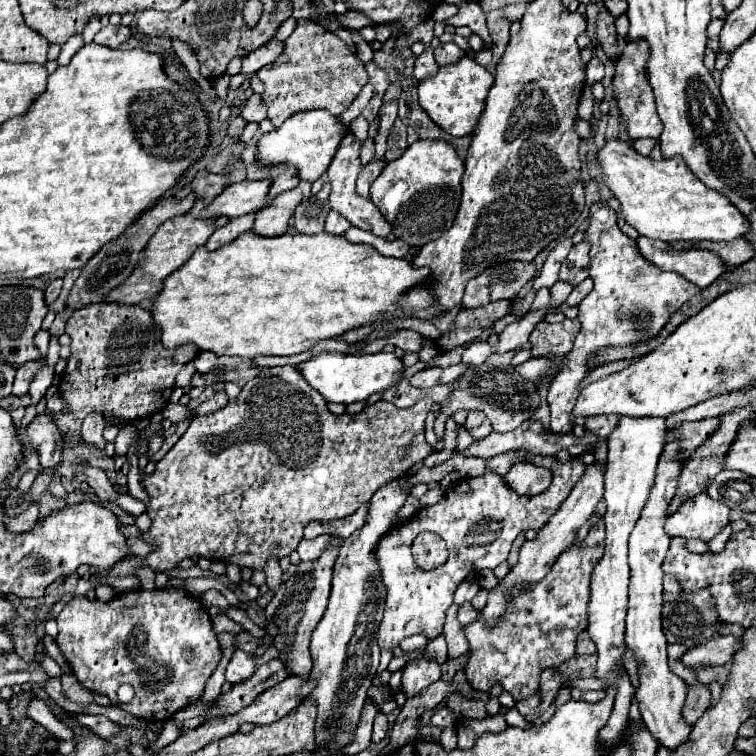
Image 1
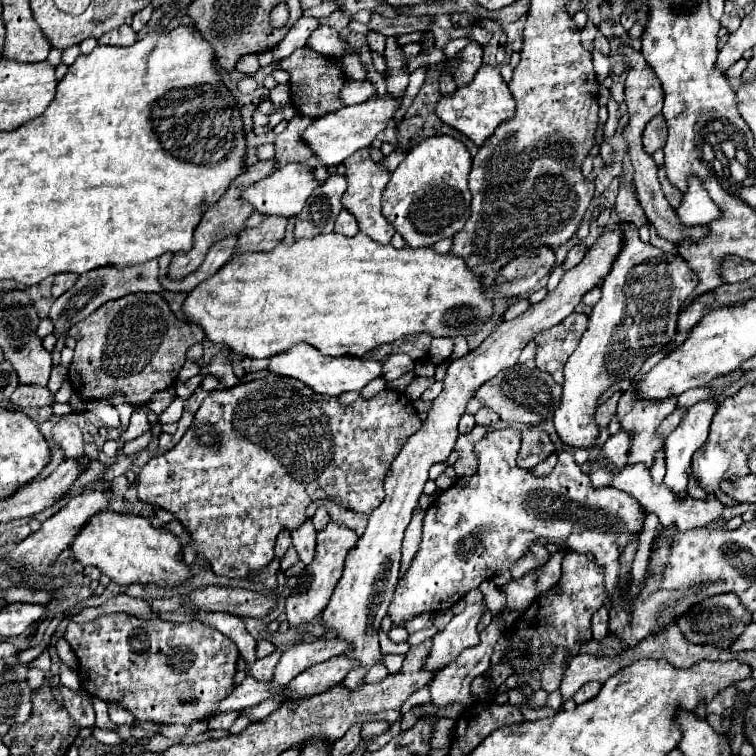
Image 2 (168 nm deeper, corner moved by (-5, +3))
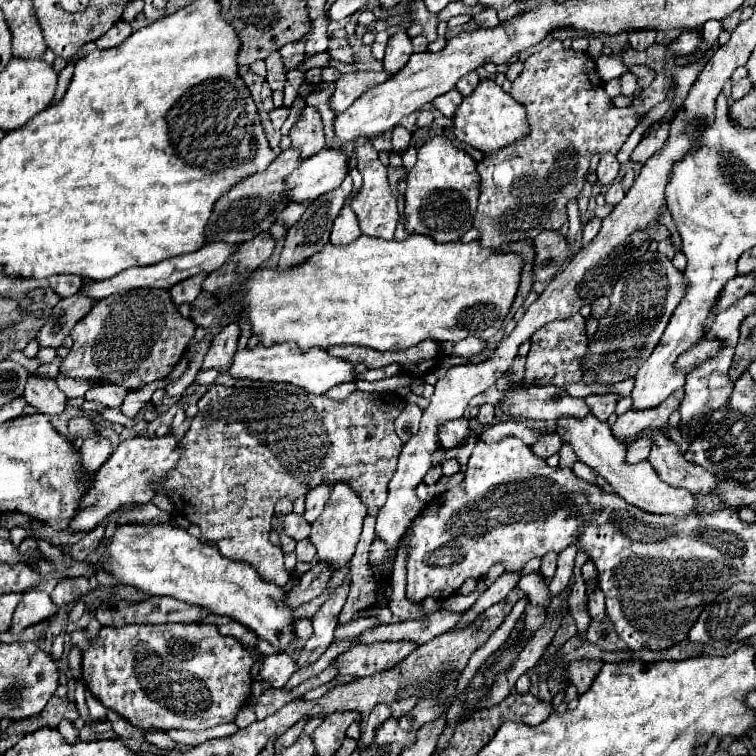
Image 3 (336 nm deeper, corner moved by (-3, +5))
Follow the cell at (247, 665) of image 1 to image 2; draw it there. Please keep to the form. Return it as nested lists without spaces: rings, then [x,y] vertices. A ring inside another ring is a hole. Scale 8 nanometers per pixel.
[[[275,651],[271,653],[269,657],[263,657],[263,659],[257,659],[251,667],[247,667],[245,661],[239,661],[239,669],[247,671],[249,675],[253,675],[257,681],[271,681],[273,679],[273,671],[275,671],[275,665],[279,663],[279,657],[281,657],[281,651]]]

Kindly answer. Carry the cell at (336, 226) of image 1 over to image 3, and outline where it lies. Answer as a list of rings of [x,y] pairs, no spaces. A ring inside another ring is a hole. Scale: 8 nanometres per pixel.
[[[345,205],[345,207],[339,211],[339,215],[337,215],[335,223],[333,223],[331,241],[333,241],[335,245],[347,245],[347,243],[355,241],[359,235],[361,235],[361,231],[359,231],[357,217],[355,217],[353,209],[351,209],[349,205]]]

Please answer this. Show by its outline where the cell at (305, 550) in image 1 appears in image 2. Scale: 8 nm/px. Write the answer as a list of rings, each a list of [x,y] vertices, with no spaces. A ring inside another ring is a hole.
[[[305,521],[301,527],[297,527],[297,529],[291,531],[293,547],[297,549],[297,553],[299,553],[299,557],[301,557],[301,561],[305,565],[309,565],[311,559],[313,559],[313,553],[315,553],[315,535],[317,535],[317,531],[315,531],[315,527],[313,527],[311,521]]]

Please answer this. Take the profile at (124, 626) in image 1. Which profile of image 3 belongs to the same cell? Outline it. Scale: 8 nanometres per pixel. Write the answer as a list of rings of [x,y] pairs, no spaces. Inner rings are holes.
[[[123,625],[121,629],[101,627],[95,639],[87,637],[85,629],[71,633],[71,643],[83,653],[83,683],[111,711],[119,713],[139,729],[187,729],[203,731],[221,723],[233,723],[239,707],[247,705],[251,665],[261,659],[261,653],[249,653],[235,637],[221,635],[215,625]]]

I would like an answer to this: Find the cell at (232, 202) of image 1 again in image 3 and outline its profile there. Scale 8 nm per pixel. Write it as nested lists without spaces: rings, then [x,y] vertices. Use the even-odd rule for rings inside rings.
[[[323,149],[303,159],[301,165],[285,179],[285,199],[303,203],[341,185],[347,175],[347,157],[339,149]]]

